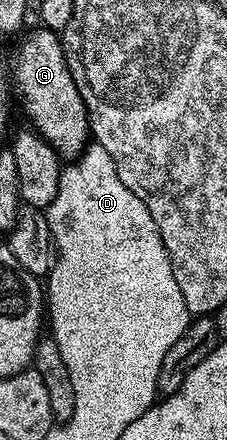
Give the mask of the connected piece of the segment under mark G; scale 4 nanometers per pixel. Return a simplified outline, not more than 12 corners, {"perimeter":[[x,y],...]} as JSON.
{"perimeter":[[54,31],[17,50],[32,129],[62,156],[90,141],[89,113]]}

